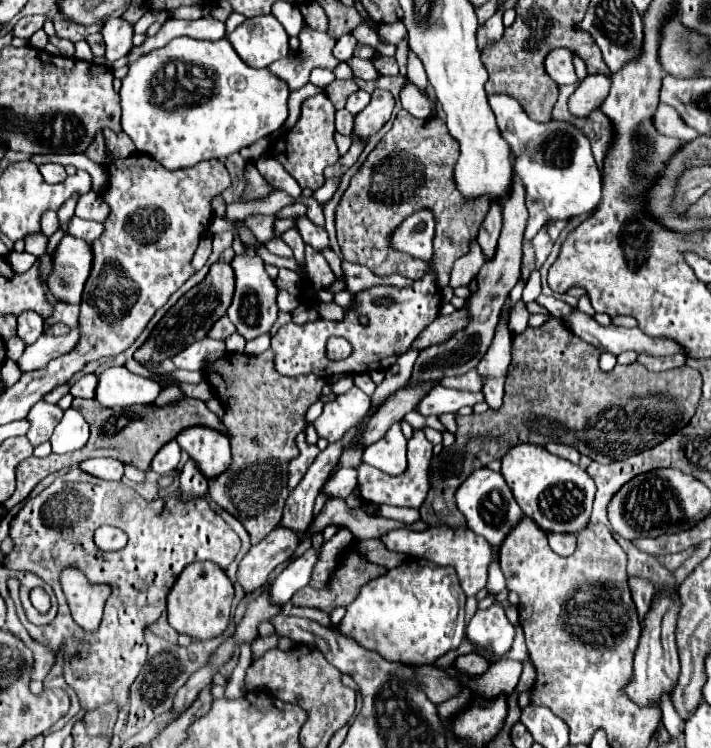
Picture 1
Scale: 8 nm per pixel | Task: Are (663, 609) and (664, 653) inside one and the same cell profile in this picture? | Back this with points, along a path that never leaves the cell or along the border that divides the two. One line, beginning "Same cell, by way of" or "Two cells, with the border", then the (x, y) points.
Same cell, by way of (669, 602), (669, 615), (665, 653)

